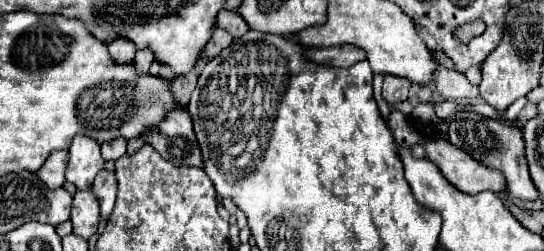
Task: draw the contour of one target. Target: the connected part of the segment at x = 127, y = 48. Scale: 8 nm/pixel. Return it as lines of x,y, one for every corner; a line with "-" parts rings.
115,39
107,47
109,47
109,55
113,57
115,63
125,65
125,63
131,63
135,57
135,45
127,39

